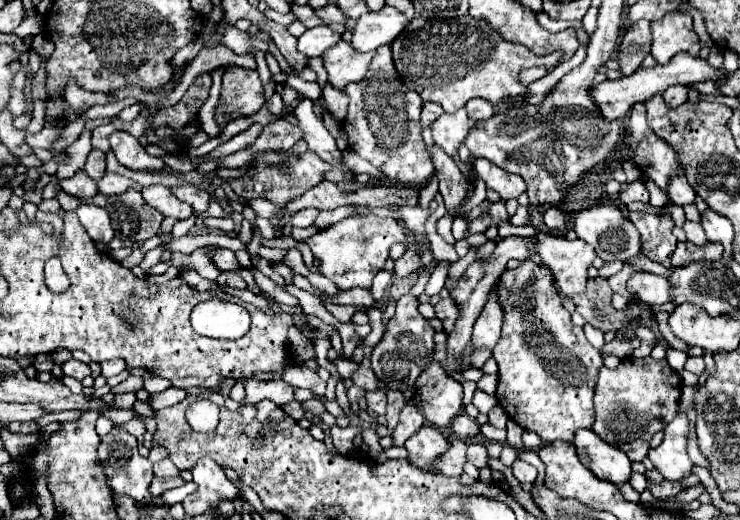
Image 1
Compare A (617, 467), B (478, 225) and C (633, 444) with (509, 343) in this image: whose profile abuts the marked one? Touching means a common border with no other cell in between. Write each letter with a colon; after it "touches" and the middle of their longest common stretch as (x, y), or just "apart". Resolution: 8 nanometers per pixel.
A: touches (579, 429)
B: apart
C: touches (593, 396)

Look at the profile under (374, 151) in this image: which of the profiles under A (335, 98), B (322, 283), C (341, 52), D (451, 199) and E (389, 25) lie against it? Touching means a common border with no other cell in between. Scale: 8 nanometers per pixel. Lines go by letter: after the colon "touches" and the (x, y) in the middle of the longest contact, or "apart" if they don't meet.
A: touches (347, 105)
B: apart
C: touches (364, 74)
D: touches (432, 162)
E: touches (381, 45)

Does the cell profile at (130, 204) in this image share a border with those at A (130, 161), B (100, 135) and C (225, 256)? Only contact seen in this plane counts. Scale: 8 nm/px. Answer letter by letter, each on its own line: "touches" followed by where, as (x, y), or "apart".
A: apart
B: apart
C: apart

